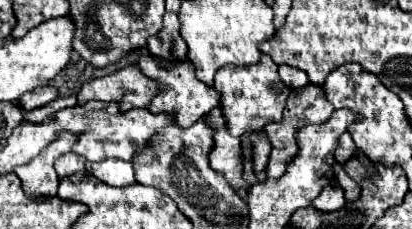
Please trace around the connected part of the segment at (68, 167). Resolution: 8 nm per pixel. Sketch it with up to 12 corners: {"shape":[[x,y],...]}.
{"shape":[[75,152],[55,160],[55,172],[61,178],[85,170],[83,156]]}

